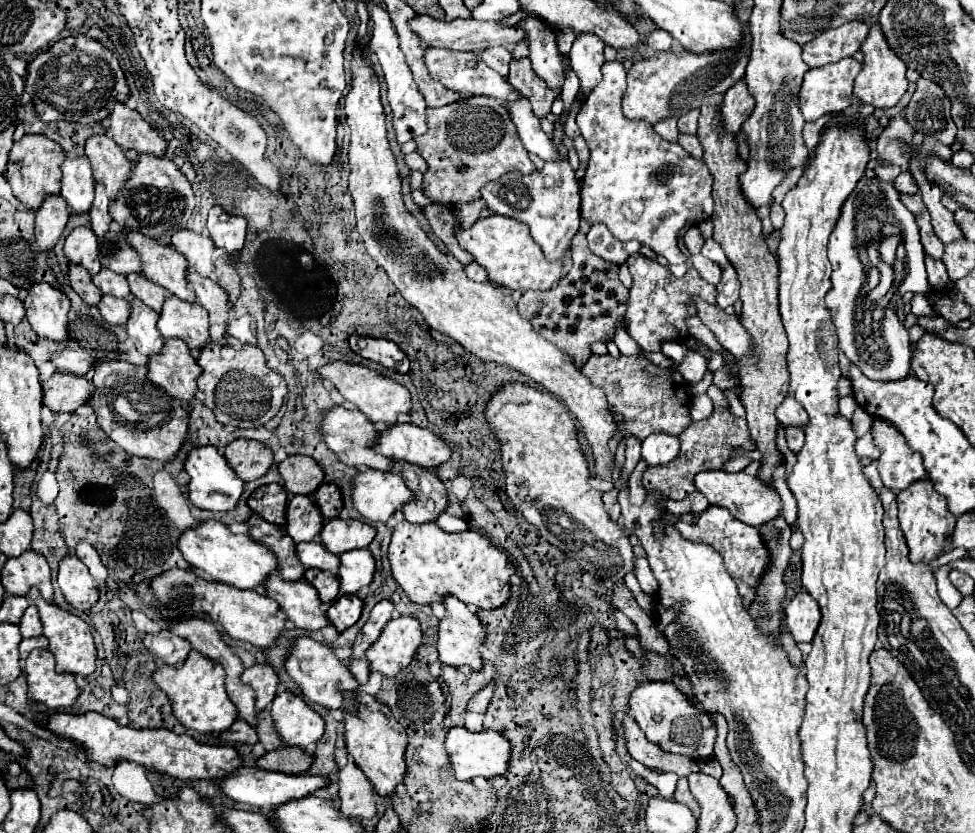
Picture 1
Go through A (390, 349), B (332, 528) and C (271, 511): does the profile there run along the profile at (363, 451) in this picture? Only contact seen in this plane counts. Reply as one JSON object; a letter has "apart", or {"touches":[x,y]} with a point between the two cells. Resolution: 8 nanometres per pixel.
{"A":"apart","B":"apart","C":"apart"}

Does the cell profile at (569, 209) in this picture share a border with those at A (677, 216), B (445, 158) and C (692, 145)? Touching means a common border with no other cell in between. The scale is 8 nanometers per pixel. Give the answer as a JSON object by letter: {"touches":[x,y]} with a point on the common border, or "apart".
{"A":{"touches":[580,203]},"B":{"touches":[502,176]},"C":"apart"}

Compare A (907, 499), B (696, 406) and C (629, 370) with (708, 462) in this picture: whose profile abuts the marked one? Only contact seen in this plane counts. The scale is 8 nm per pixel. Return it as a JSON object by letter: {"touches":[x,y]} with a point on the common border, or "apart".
{"A":"apart","B":{"touches":[712,408]},"C":{"touches":[685,428]}}

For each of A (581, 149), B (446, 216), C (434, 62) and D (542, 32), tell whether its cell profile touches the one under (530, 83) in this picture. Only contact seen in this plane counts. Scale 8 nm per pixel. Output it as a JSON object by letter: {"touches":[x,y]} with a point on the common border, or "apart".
{"A":"apart","B":"apart","C":{"touches":[514,87]},"D":{"touches":[540,76]}}

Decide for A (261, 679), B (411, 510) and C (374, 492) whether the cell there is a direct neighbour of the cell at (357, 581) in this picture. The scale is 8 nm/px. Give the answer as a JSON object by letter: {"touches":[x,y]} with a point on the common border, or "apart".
{"A":"apart","B":"apart","C":"apart"}

